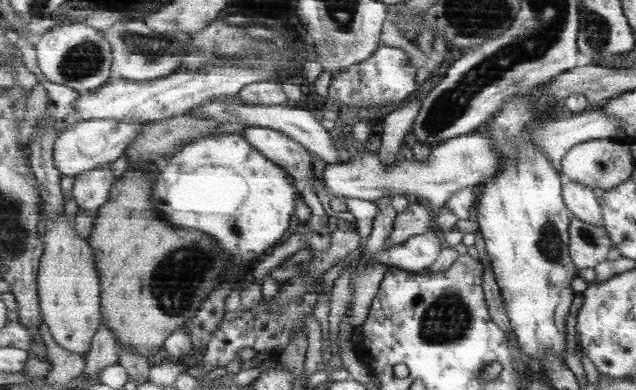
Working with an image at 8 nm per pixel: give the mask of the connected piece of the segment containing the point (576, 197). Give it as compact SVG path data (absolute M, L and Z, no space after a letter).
M564 180L561 187L562 198L573 219L581 220L582 223L588 223L592 227L602 228L600 205L591 189L567 180Z

